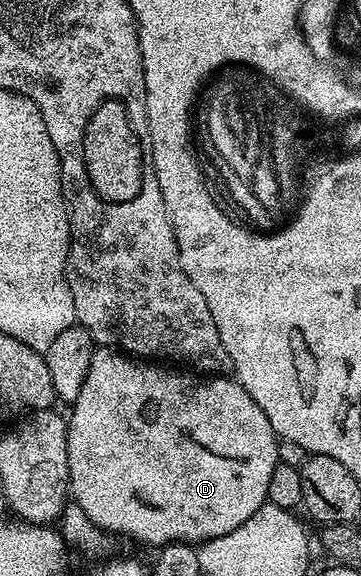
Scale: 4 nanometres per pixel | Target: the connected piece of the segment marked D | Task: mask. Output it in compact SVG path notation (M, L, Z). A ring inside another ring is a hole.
M99 345L92 356L84 388L80 388L80 396L76 396L71 410L74 411L71 414L69 412L67 425L69 493L72 495L72 501L84 510L88 520L111 535L127 534L138 542L147 542L148 545L154 546L153 548L161 548L172 542L201 544L220 536L228 536L228 532L240 528L240 524L244 524L244 520L248 520L252 512L259 510L268 501L268 484L272 480L272 472L279 464L279 437L274 433L272 424L260 408L260 404L256 404L256 400L252 400L249 392L233 377L199 376L182 368L151 364L141 357L131 356L113 346Z

